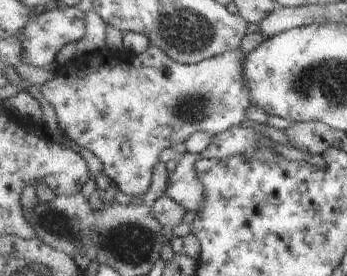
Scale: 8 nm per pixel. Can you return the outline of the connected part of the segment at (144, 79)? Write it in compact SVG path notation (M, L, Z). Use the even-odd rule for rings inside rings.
M151 44L133 60L123 60L119 53L104 50L102 54L74 59L68 64L66 74L58 74L40 91L53 107L59 129L80 147L95 154L104 172L122 193L142 198L149 192L152 170L164 148L181 149L199 131L218 135L248 120L246 108L253 106L253 98L245 84L245 56L240 50L234 50L188 65L175 62L164 50Z

